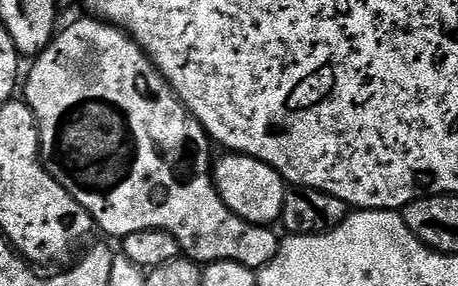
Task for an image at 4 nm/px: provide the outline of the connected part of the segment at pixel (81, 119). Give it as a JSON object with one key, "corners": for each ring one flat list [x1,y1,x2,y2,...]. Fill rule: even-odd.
{"corners":[[86,17,79,19,72,27,58,32,51,44,34,60,31,72,26,72,27,96,25,102,39,123,39,157,43,160,43,168,50,173,62,187,74,197,80,205,91,214,94,226,99,227,107,235,122,237,129,233,141,233,141,229,161,229,165,233,173,233,177,237,180,252,188,259,194,259,200,265,217,261,233,261,252,269,267,267,273,257,277,257,280,236,275,236,270,226,258,223,247,223,240,215,233,213,221,201,219,191,213,178,213,158,211,159,212,140,208,139,207,131,191,116,187,106,175,96,175,90,167,82,165,76,155,68,150,55,127,34,121,27,113,23,104,23,102,19]]}

